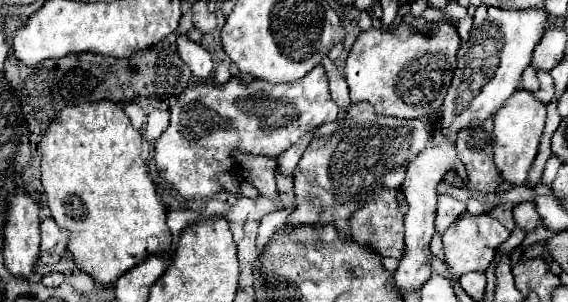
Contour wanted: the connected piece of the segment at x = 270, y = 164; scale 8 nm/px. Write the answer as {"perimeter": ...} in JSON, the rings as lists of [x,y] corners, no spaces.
{"perimeter":[[[236,151],[236,159],[240,159],[242,175],[248,179],[262,195],[276,195],[274,183],[274,159],[272,157],[256,157]]]}

